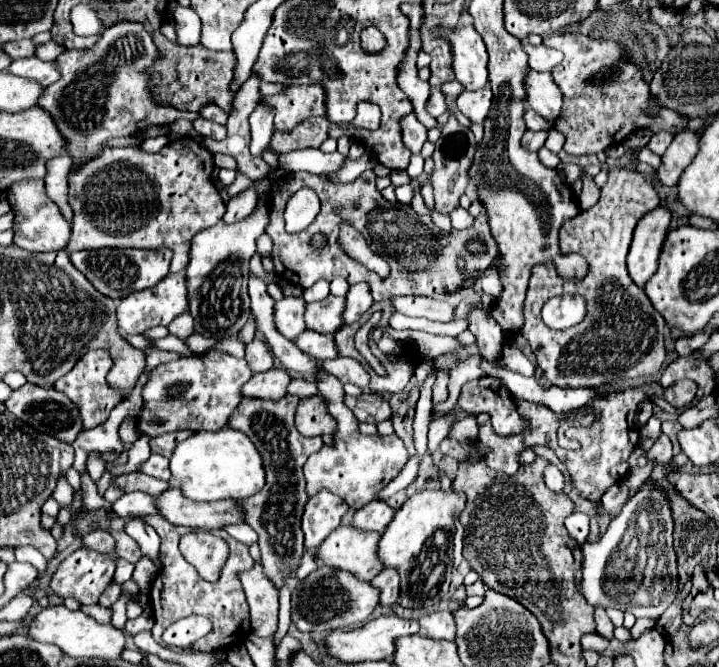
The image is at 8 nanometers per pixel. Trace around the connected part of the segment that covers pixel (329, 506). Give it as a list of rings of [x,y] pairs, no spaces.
[[[319,491],[305,505],[303,513],[303,533],[305,533],[305,549],[319,547],[331,531],[341,525],[343,515],[349,511],[349,505],[343,499],[337,499],[331,491]]]

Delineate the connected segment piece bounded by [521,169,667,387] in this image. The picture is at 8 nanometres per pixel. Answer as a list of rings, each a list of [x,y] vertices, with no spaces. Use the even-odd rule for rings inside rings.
[[[631,169],[609,171],[607,183],[601,187],[599,203],[587,211],[581,211],[577,217],[565,221],[559,231],[561,253],[565,253],[565,255],[579,253],[581,257],[585,257],[589,263],[589,275],[585,275],[585,279],[561,279],[561,275],[557,275],[553,265],[541,263],[541,265],[533,267],[533,273],[529,279],[529,289],[527,289],[527,299],[523,305],[525,321],[521,327],[521,335],[529,341],[531,351],[535,353],[537,363],[543,369],[545,377],[551,381],[551,385],[601,387],[605,383],[613,383],[619,379],[653,375],[663,365],[663,359],[665,359],[663,339],[665,339],[665,329],[667,329],[665,319],[661,319],[661,315],[649,303],[649,297],[645,295],[645,291],[639,289],[633,283],[633,279],[629,279],[629,273],[627,273],[627,253],[629,253],[633,229],[635,229],[637,221],[641,219],[641,215],[655,209],[657,205],[659,205],[657,191],[655,191],[653,183],[649,183],[641,173],[631,171]],[[563,293],[579,293],[587,303],[587,315],[579,325],[569,327],[565,331],[555,331],[555,329],[549,329],[547,325],[543,325],[541,309],[547,299],[551,299],[555,295],[563,295]]]

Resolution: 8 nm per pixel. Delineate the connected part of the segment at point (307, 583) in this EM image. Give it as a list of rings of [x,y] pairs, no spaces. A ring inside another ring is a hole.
[[[319,565],[317,571],[313,571],[309,577],[299,581],[297,589],[293,591],[291,621],[299,631],[309,631],[309,633],[333,631],[353,623],[361,623],[379,605],[379,595],[381,593],[377,591],[377,587],[373,587],[371,583],[361,583],[361,579],[349,575],[349,571]]]

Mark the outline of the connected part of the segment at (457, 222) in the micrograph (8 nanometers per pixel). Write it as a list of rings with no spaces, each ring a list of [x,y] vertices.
[[[457,207],[457,211],[451,211],[451,223],[455,229],[465,229],[473,223],[473,217],[463,207]]]

